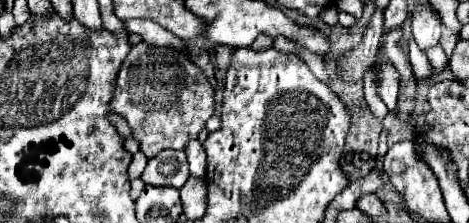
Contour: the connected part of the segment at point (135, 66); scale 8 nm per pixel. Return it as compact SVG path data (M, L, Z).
M138 43L120 67L110 107L128 121L140 141L140 151L150 159L164 149L184 149L188 141L198 139L198 133L214 115L214 103L210 81L188 55L170 47Z

